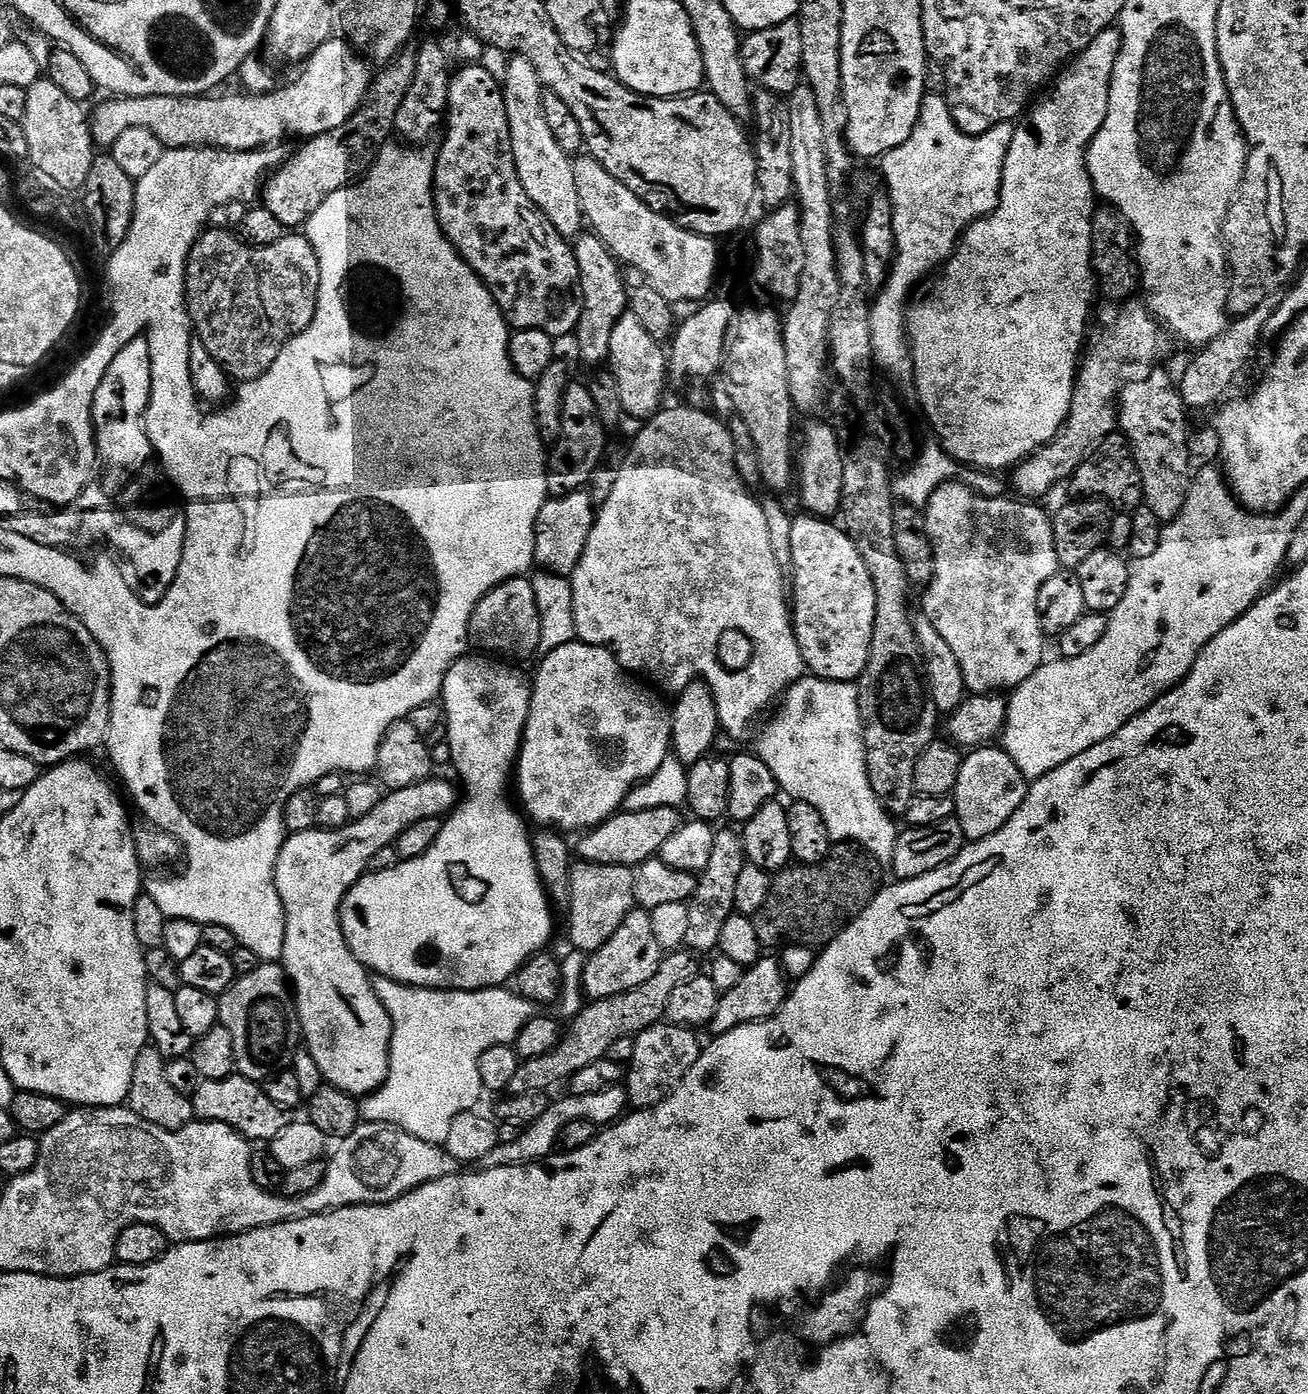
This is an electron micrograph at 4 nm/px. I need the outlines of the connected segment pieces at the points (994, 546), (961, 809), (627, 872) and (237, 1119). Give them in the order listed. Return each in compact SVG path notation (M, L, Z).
M953 482L944 484L932 495L931 502L926 505L926 511L923 513L925 526L928 528L928 536L932 541L936 565L934 566L932 580L923 589L924 608L922 608L922 614L934 624L934 628L942 634L943 641L954 650L954 655L958 658L958 663L962 668L967 691L972 694L1000 694L1005 691L1003 688L1015 690L1019 684L1026 682L1026 678L1030 678L1030 674L1037 672L1040 665L1045 663L1046 660L1046 655L1044 656L1046 637L1042 626L1038 622L1038 593L1042 590L1042 582L1054 578L1054 574L1061 571L1058 554L1054 550L1052 516L1049 513L1044 513L1039 508L1041 506L1039 503L1021 502L1016 498L1008 499L1004 496L998 498L979 496L973 488L967 488L964 484Z
M985 746L969 751L961 762L961 773L958 774L954 791L956 801L954 818L962 826L965 841L975 842L1002 830L1002 826L1006 826L1006 822L1010 822L1010 818L1022 806L1022 802L1028 796L1029 787L1029 781L1025 780L1022 770L1018 770L1018 766L1004 753L1003 747Z
M583 862L571 865L570 900L566 915L568 915L568 936L572 939L571 947L575 951L591 954L606 946L610 938L614 938L614 930L618 930L618 926L626 922L632 909L637 907L634 898L635 877L635 871L626 866Z
M233 1074L221 1080L201 1079L198 1084L196 1093L191 1093L190 1096L195 1119L200 1122L218 1122L230 1126L240 1133L245 1141L271 1142L286 1129L290 1121L289 1113L274 1106L274 1102L266 1098L263 1087L257 1081L247 1080L245 1076Z

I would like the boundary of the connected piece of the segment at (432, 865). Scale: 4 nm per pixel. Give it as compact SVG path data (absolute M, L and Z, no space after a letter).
M465 654L460 659L455 660L450 666L450 670L444 675L444 691L442 693L442 703L444 706L444 714L446 717L446 732L448 728L448 736L446 736L446 743L450 746L452 751L452 768L454 772L460 775L460 780L464 783L464 792L462 788L462 799L459 801L458 807L443 821L440 833L438 834L438 842L434 842L434 846L430 846L430 850L426 850L426 854L422 854L418 858L413 860L400 860L396 862L393 868L384 868L381 872L375 872L375 870L369 871L359 882L355 884L353 888L348 891L344 904L340 908L340 925L344 931L344 937L346 942L350 946L352 956L358 958L358 962L362 965L369 973L377 976L385 976L390 978L395 984L407 984L410 988L431 988L433 990L447 990L449 992L481 992L484 988L499 988L507 985L509 981L515 977L516 972L521 966L528 961L531 956L536 955L537 952L543 952L549 947L548 943L552 940L552 914L554 914L554 908L549 901L547 890L544 889L543 883L539 878L539 872L535 866L535 856L532 853L533 849L533 837L528 832L529 825L526 823L525 817L512 809L512 800L508 797L508 788L510 792L510 781L514 776L514 769L516 766L517 759L520 754L520 743L524 741L524 727L528 721L528 711L530 710L530 702L532 701L532 689L529 681L524 681L518 673L515 672L515 667L509 666L504 662L497 662L495 659L489 658L483 654Z

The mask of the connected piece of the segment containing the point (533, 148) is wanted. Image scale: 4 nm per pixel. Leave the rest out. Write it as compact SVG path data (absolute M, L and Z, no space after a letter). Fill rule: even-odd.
M519 54L513 55L509 60L512 61L509 62L504 76L502 72L502 87L506 102L506 118L510 122L510 142L514 150L514 162L518 170L518 178L522 182L522 190L526 190L526 194L532 199L534 206L538 206L538 210L542 210L542 214L546 214L546 218L550 218L550 222L562 235L566 238L575 238L581 235L586 219L583 208L579 204L577 183L574 182L573 157L565 153L561 146L558 146L558 139L555 138L554 133L546 124L546 117L543 113L546 89L540 83L540 76L536 73L536 67Z

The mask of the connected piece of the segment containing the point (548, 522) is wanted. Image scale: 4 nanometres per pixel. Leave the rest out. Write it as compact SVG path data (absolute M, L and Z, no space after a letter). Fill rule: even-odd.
M581 490L565 496L554 496L545 500L542 510L538 510L538 522L534 534L534 554L536 564L545 572L552 572L555 576L571 577L572 571L578 566L582 558L582 550L586 550L586 542L590 538L590 530L596 521L597 505L592 503L591 491Z

